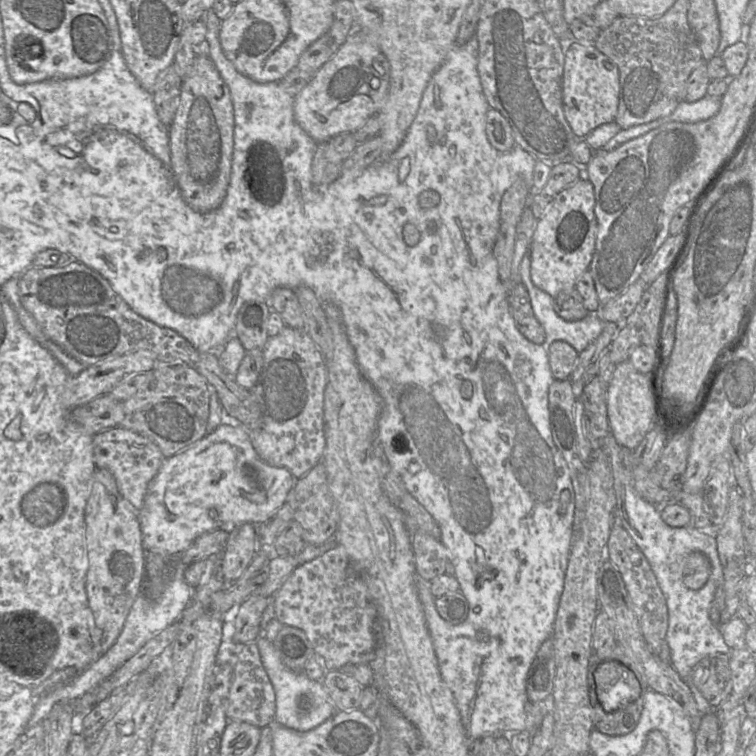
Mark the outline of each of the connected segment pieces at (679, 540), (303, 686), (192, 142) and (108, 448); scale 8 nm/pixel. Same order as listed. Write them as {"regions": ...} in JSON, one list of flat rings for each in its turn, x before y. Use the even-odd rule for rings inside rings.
{"regions":[[[611,433,605,438,602,450,609,458,613,475,616,496,614,516,621,521,622,526,647,558,666,598,669,622,665,642,670,648,669,663,689,686,698,711,702,715,712,713,714,708,693,684,691,672,703,658,710,655,729,655,732,651,725,643,720,627,710,619,710,608,716,589,723,581,723,568,717,552,716,539,692,526,672,527,662,520,660,506,645,500,633,486,632,469,626,469,623,464,623,458,631,456,631,452,621,447],[693,552,703,553,711,565,710,577,699,590,687,588,682,580,685,558]],[[260,635,255,643,274,688,276,697,275,722,295,731,307,732,317,728,337,712,321,681,311,680,304,673,288,669,283,664,273,642,268,641,265,637],[302,697,308,700,308,709,300,708]],[[196,55,183,78,180,103,168,128,171,152,171,171,184,201,195,211,208,213,223,202,230,182,234,147,234,107,228,86,207,55]],[[121,426,99,432,93,441,95,468,110,472,121,495,139,512,144,505,151,481,167,458,150,439]]]}

